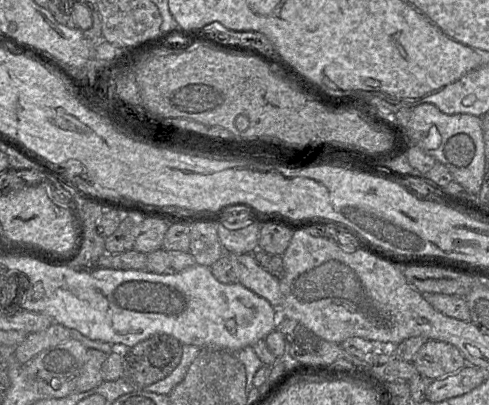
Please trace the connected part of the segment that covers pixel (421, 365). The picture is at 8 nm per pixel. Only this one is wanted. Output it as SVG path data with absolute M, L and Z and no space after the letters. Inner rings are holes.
M428 340L416 354L413 363L419 374L430 380L453 374L467 365L455 346L438 340Z

